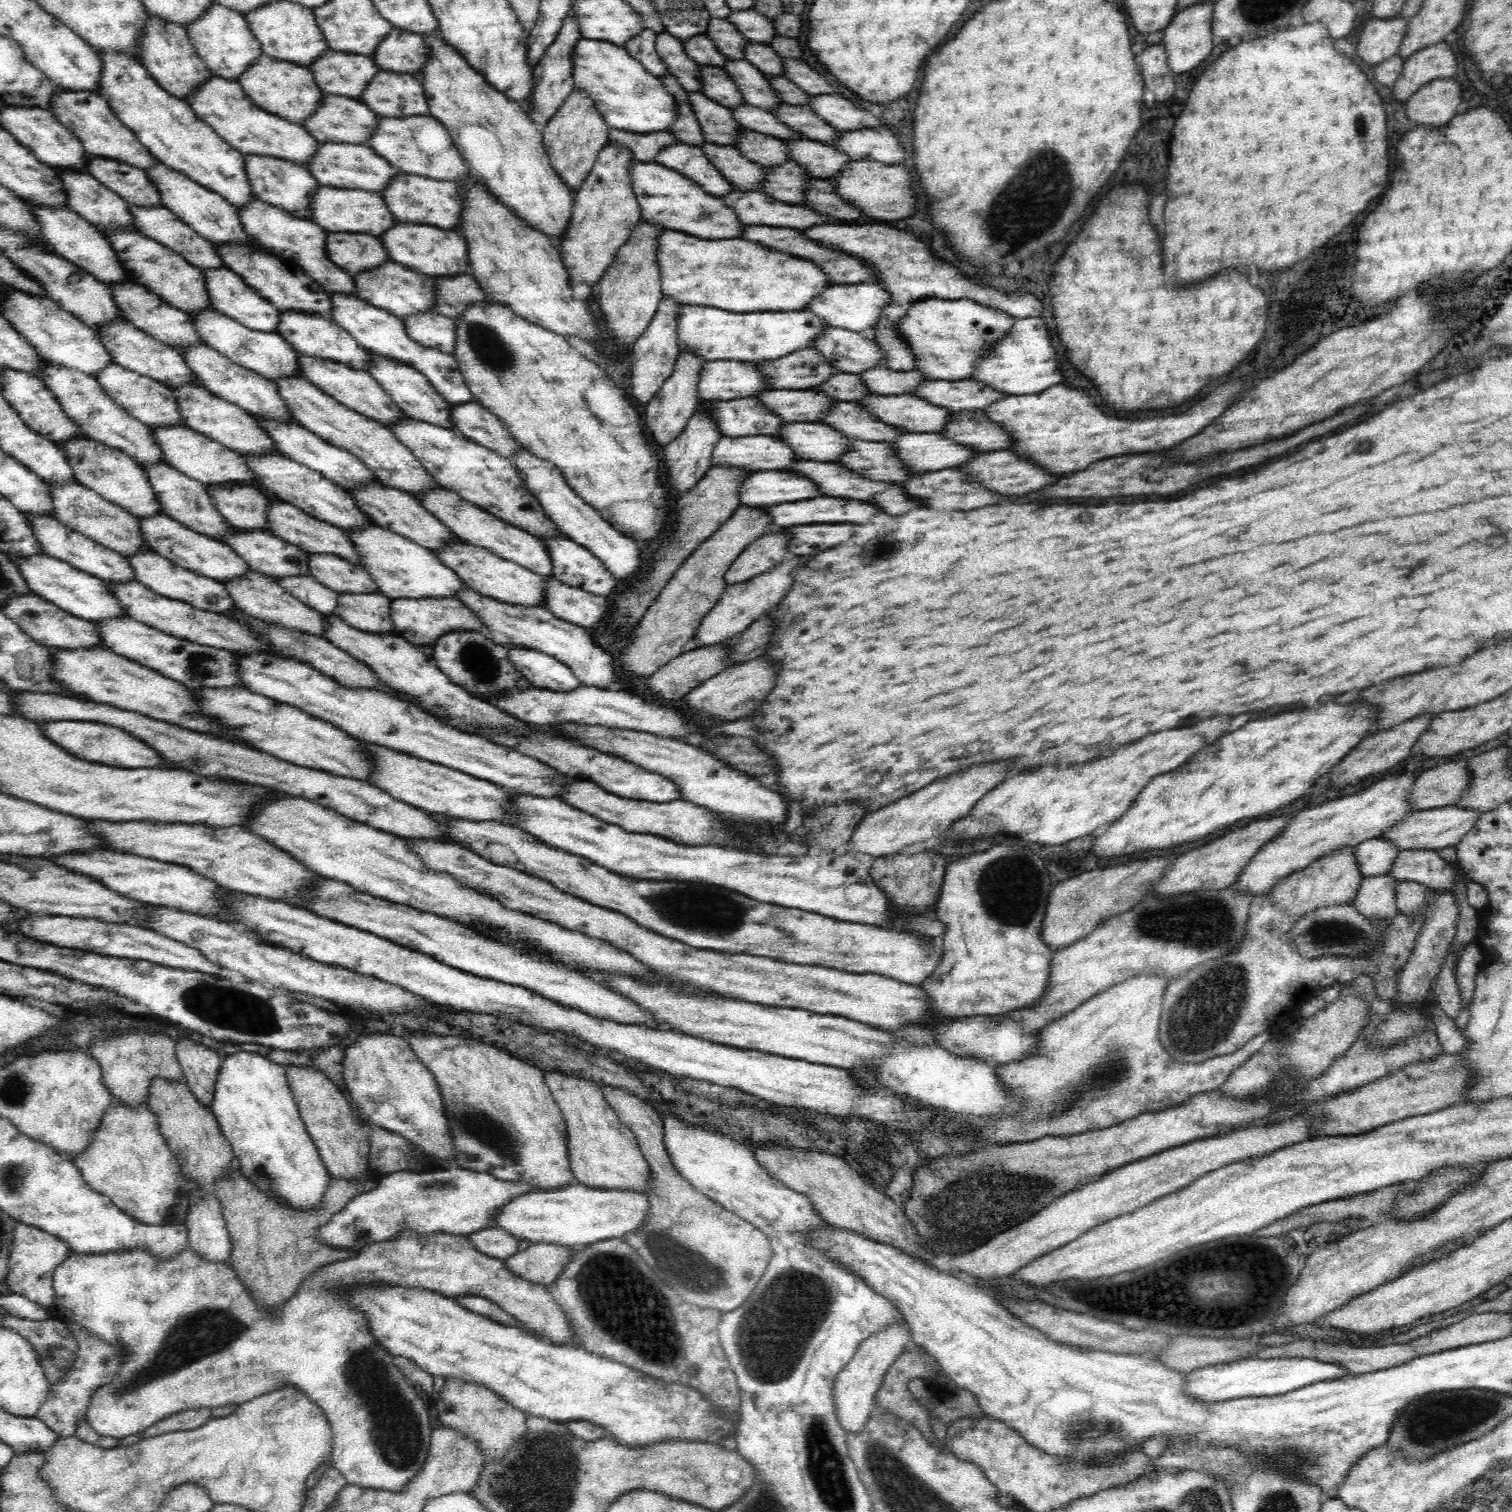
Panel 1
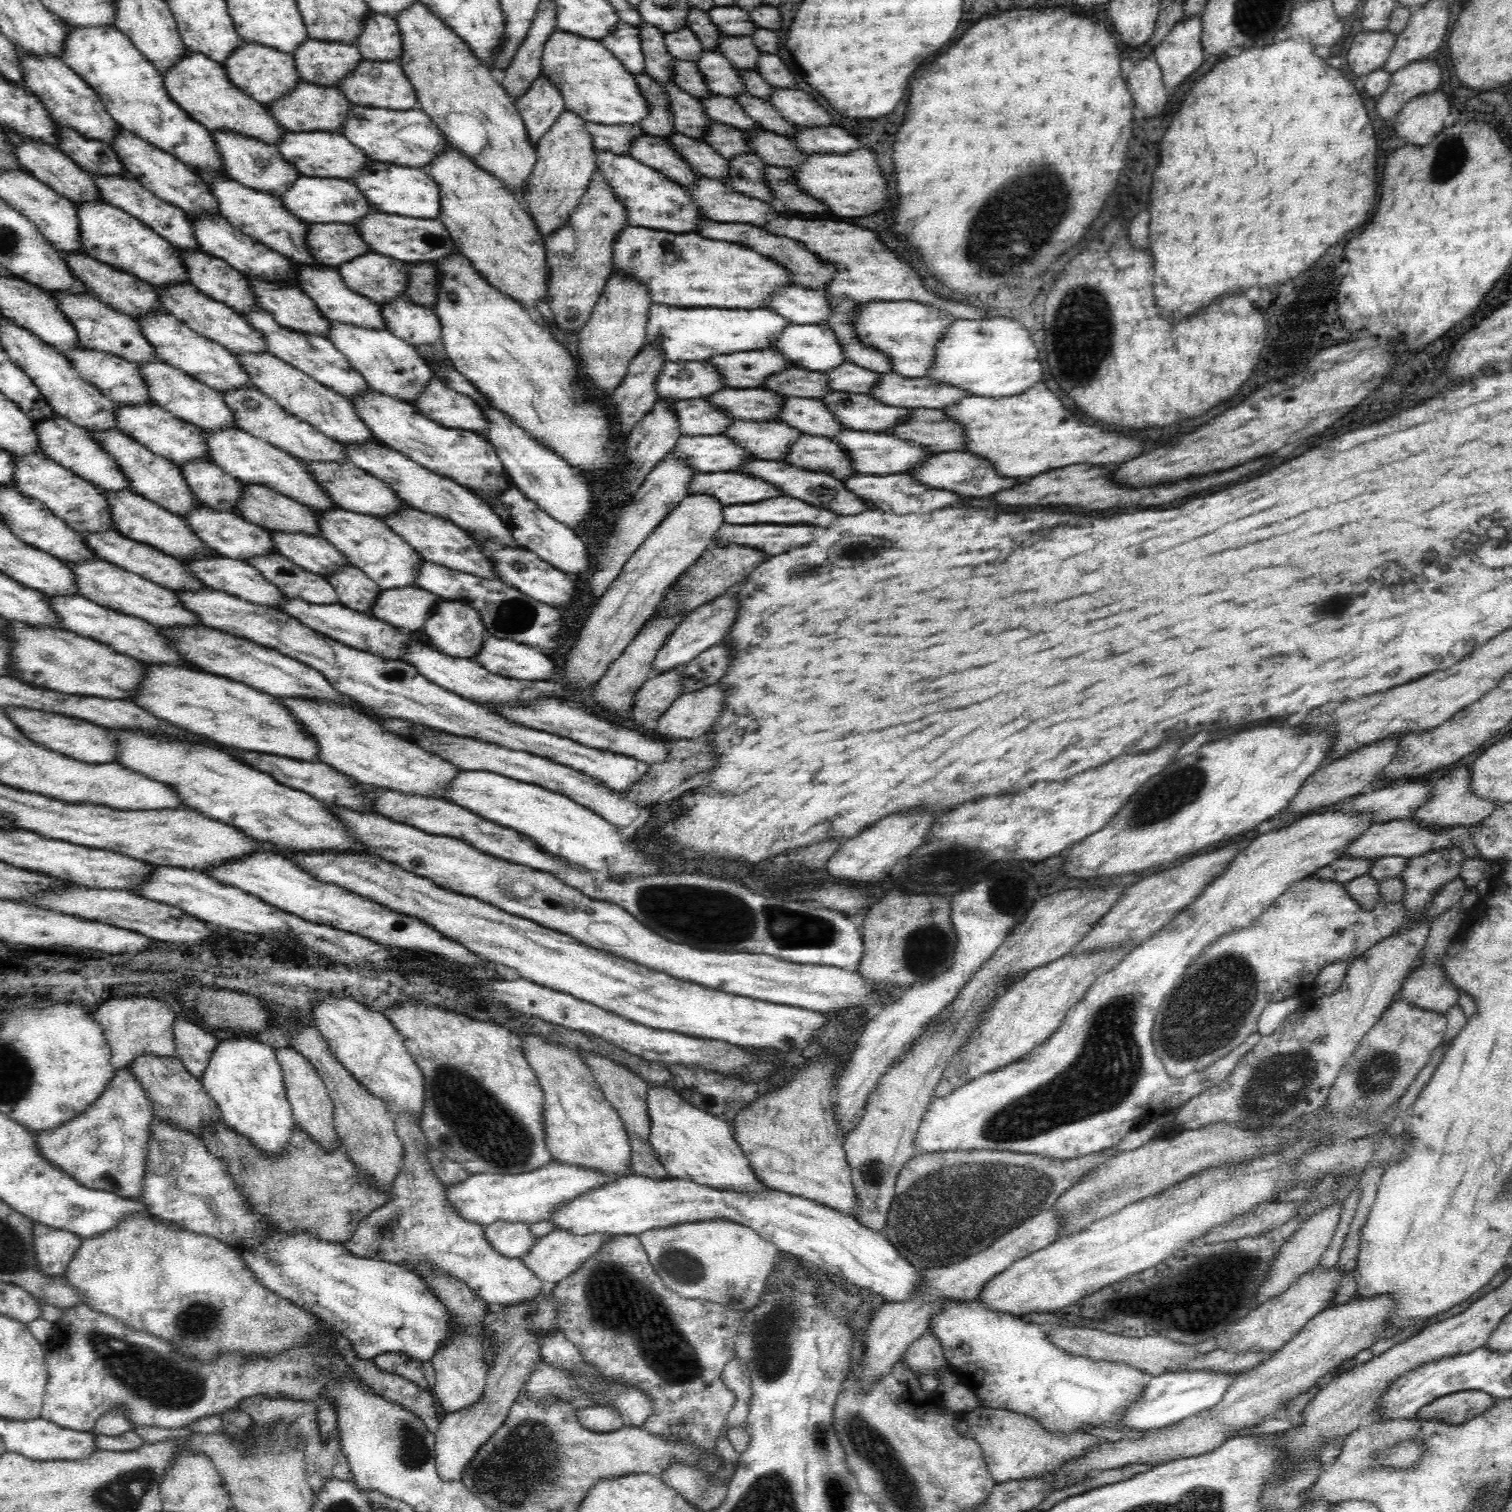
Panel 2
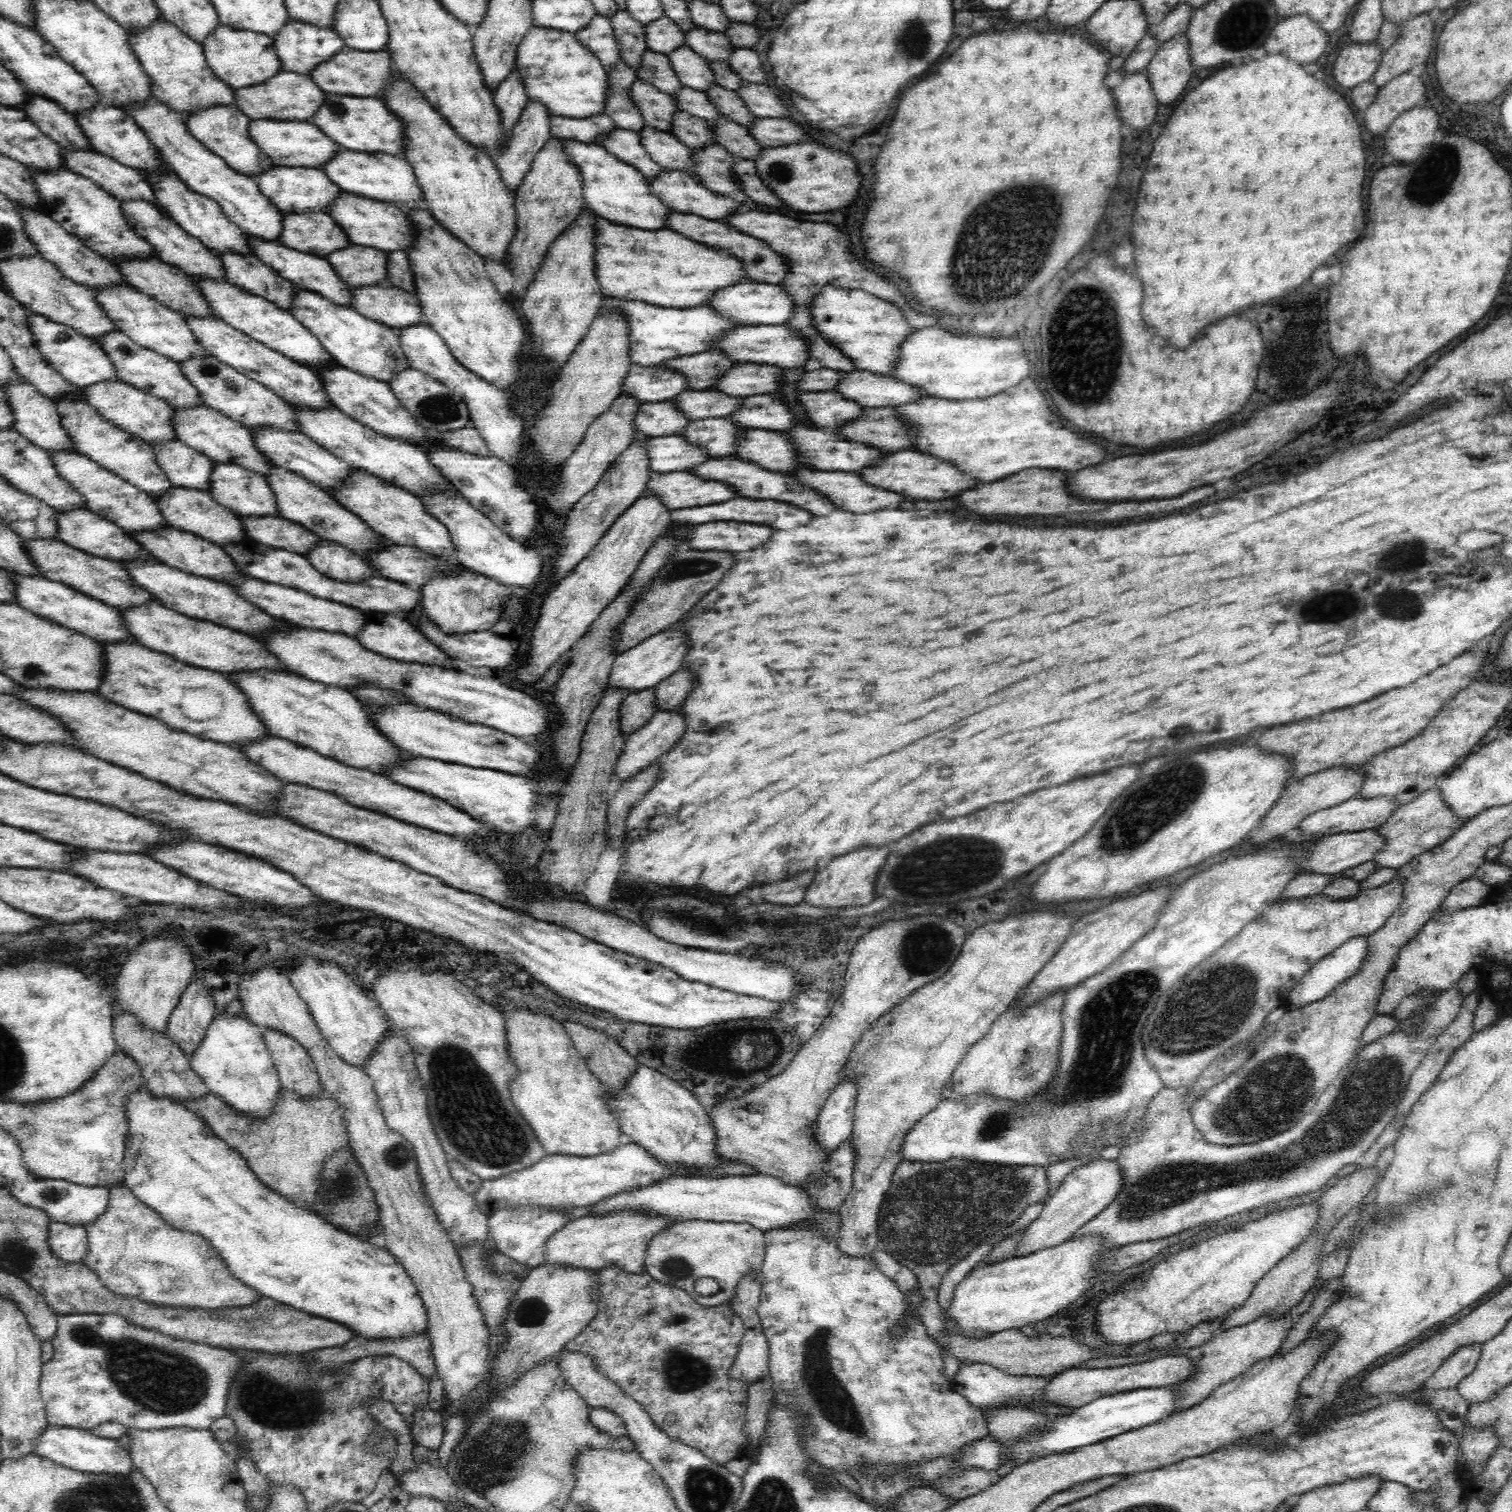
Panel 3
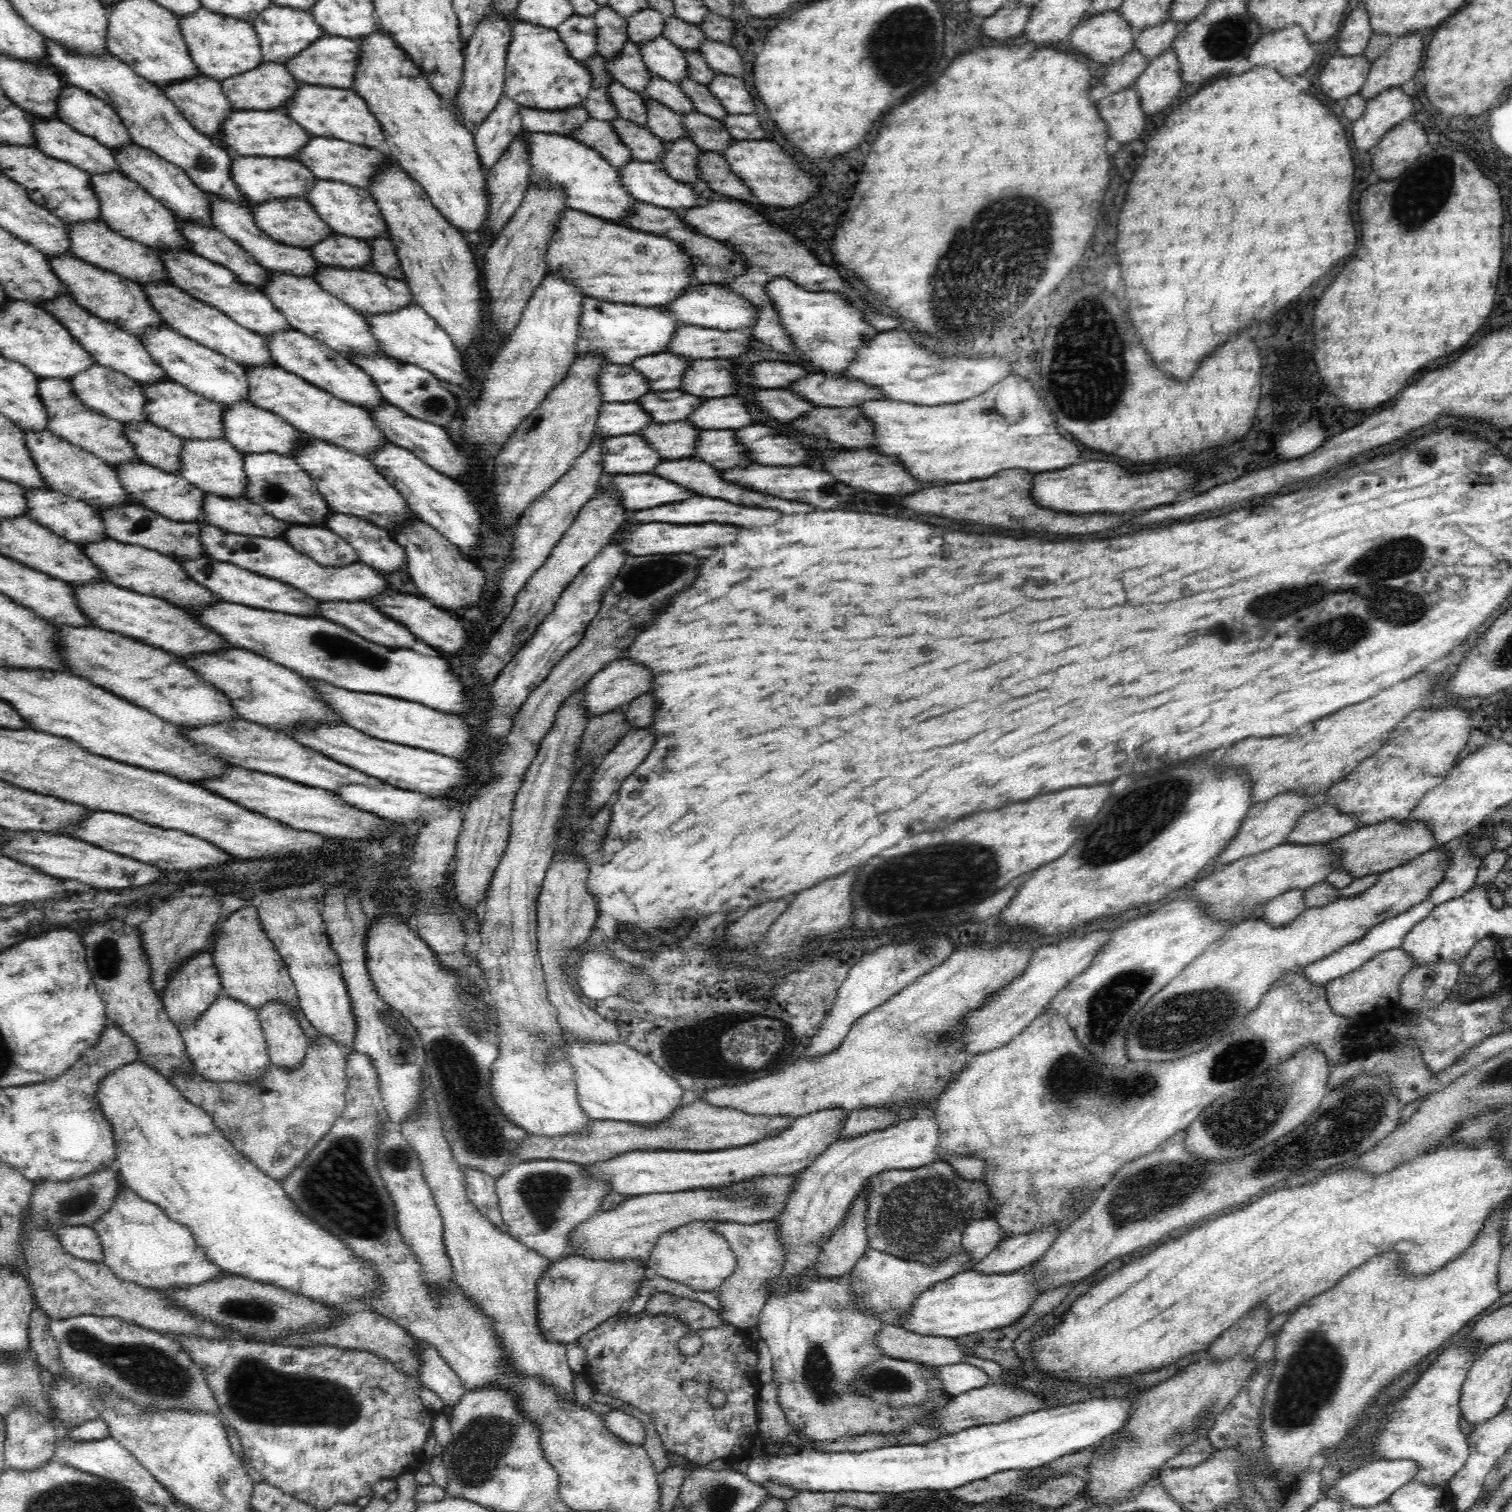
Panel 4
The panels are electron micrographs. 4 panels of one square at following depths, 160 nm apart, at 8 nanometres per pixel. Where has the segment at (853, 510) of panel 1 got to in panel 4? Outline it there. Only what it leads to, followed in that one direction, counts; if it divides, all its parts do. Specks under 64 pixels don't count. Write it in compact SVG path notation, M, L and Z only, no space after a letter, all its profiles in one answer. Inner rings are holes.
M690 498L684 502L667 504L652 508L652 510L628 511L626 517L636 518L639 522L666 522L666 524L704 524L704 522L718 522L718 524L732 524L732 526L742 526L742 528L754 528L758 524L772 524L774 520L778 520L778 516L782 516L780 512L770 512L764 508L746 508L746 506L734 506L726 500L710 500L710 498Z

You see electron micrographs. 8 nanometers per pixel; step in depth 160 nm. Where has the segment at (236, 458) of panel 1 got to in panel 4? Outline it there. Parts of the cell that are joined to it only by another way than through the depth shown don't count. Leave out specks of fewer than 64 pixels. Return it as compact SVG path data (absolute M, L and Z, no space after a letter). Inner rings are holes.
M94 364L84 372L70 376L71 387L77 397L89 408L122 424L148 421L145 414L147 401L142 387L124 373Z

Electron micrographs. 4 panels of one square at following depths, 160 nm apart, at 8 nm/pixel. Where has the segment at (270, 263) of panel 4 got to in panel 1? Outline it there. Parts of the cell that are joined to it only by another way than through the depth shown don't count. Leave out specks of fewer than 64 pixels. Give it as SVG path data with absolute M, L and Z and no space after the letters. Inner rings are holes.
M338 294L329 296L331 296L331 303L333 304L331 311L333 320L348 331L363 349L374 353L374 355L386 356L388 359L394 359L394 362L406 363L406 365L414 367L416 371L426 376L436 392L450 406L474 401L473 394L467 387L466 381L459 371L458 361L453 354L440 352L435 348L426 348L414 342L407 335L403 319L394 316L394 313L376 308L354 296L339 296Z

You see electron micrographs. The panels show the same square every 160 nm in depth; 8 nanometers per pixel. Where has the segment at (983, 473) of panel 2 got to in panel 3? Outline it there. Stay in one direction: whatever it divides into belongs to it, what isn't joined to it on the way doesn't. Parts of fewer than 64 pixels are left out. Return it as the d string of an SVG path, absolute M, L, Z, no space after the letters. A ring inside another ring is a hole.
M910 449L891 453L884 460L878 461L877 465L870 467L870 470L860 472L862 478L876 486L886 488L890 492L898 492L904 496L920 498L920 500L938 500L938 498L950 498L958 488L970 488L970 484L982 484L980 480L966 480L966 476L958 476L954 468L946 468L946 464L938 464L938 460L926 460L926 456L918 456L918 452Z

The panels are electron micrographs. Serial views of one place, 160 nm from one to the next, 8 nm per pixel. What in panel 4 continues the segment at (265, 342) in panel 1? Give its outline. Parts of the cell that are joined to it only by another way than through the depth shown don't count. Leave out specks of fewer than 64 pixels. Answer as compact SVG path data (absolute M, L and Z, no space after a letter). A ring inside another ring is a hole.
M94 221L90 224L67 225L67 231L71 252L83 261L116 273L125 277L126 280L136 282L140 287L149 284L171 284L170 278L167 278L165 266L162 260L158 259L158 253L153 248L112 231L104 222Z

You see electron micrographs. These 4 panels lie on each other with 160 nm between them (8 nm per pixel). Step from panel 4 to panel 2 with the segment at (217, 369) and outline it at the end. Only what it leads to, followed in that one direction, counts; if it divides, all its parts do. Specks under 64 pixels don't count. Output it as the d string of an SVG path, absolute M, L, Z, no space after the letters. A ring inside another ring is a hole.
M255 387L238 388L238 391L226 391L222 395L223 402L233 412L233 418L237 422L238 428L251 436L268 441L268 444L273 444L276 448L286 451L300 462L350 463L346 455L346 447L338 444L334 439L324 436L306 421L298 420L294 415L290 415L259 389Z

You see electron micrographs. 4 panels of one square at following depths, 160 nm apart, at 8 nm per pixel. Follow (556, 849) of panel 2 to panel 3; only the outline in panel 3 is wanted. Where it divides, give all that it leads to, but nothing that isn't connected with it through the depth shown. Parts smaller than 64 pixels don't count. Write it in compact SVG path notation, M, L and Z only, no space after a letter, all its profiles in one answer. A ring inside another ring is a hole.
M405 755L398 762L398 766L390 772L389 779L415 791L445 800L482 823L496 825L502 836L521 831L526 825L536 825L540 831L548 831L551 834L561 803L561 797L556 796L548 802L535 804L535 784L530 784L528 777L460 764L447 764L440 760L431 760L430 757Z

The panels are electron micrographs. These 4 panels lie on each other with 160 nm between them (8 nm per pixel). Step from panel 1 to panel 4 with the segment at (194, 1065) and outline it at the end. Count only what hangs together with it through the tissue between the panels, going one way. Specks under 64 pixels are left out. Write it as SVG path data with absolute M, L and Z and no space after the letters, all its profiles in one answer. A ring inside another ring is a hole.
M206 950L194 955L190 960L186 960L184 964L172 976L165 986L162 1001L169 1016L170 1021L176 1025L176 1028L189 1027L197 1023L198 1016L202 1016L202 1012L206 1010L222 994L221 980L218 969L215 967L214 961L210 953Z

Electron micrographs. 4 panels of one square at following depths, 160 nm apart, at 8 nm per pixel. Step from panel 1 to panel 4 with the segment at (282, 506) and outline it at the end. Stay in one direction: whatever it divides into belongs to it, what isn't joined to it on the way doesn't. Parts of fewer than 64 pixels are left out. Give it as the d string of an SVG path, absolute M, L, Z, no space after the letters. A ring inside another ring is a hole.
M185 439L181 450L181 475L208 495L224 499L248 499L247 479L243 472L243 455L226 439Z

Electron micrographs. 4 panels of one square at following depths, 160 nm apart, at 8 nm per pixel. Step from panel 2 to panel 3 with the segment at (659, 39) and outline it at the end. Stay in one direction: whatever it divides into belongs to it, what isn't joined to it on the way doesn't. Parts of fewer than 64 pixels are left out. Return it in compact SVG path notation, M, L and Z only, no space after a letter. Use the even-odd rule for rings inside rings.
M626 11L610 16L613 35L623 62L636 72L642 66L644 53L649 50L645 39L645 25L638 22Z

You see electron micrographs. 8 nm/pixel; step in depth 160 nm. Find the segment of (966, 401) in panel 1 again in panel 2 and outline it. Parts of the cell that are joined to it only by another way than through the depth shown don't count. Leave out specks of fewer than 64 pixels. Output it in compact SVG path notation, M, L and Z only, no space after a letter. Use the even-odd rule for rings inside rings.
M894 371L882 373L879 383L869 394L890 406L910 409L945 410L958 400L973 395L951 384L937 382L929 377L906 378Z

